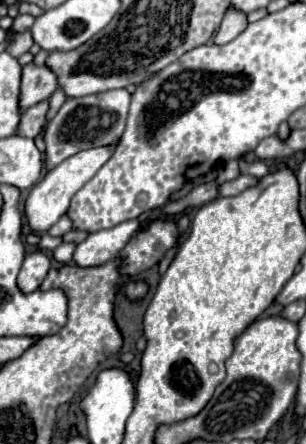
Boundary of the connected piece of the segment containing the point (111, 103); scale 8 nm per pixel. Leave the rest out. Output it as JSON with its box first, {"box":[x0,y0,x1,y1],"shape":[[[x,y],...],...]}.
{"box":[44,89,130,169],"shape":[[[112,89],[78,99],[66,99],[66,103],[60,107],[56,117],[48,123],[48,129],[44,133],[46,167],[54,169],[58,163],[62,163],[64,159],[72,157],[78,151],[116,143],[124,133],[128,107],[130,107],[130,93],[126,89]]]}

